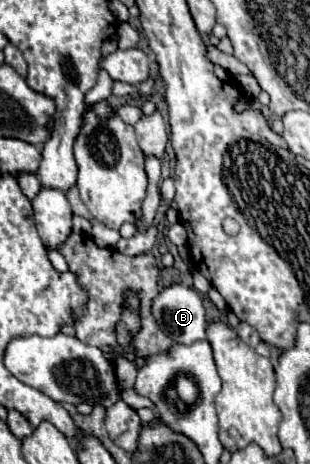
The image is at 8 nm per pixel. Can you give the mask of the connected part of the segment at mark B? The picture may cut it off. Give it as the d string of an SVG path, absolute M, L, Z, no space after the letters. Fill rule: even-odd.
M184 283L162 289L152 303L152 313L160 329L176 343L192 345L198 339L206 339L206 315L202 299Z

